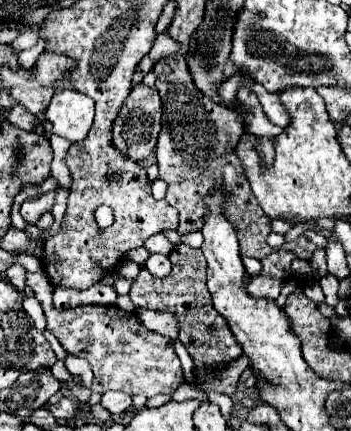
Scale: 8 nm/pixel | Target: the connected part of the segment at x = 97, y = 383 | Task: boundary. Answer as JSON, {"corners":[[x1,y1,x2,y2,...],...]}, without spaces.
{"corners":[[27,272,27,286,41,302,47,316,47,328,55,334,65,352,85,358,91,364,91,392,105,394,109,390,119,390,129,396,143,394,151,398,155,394,173,394,179,384,183,384,181,362,171,340,147,330,133,312,125,312,117,306,77,306,57,310,51,300,53,288,43,280,41,272]]}

